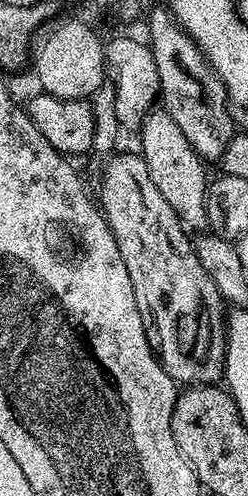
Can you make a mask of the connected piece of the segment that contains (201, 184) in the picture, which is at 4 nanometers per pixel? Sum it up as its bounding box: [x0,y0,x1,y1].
[139,106,211,229]

